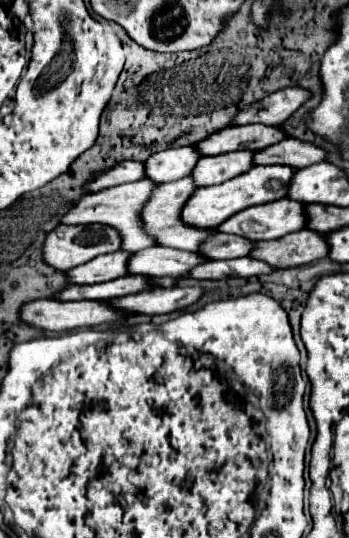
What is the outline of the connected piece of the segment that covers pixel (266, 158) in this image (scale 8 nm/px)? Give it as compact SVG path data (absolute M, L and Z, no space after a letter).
M285 138L273 146L267 146L259 152L253 154L253 164L255 166L273 166L273 164L283 164L291 168L305 168L311 164L317 164L325 158L325 152L321 148L315 148L313 144L295 140L295 138Z

